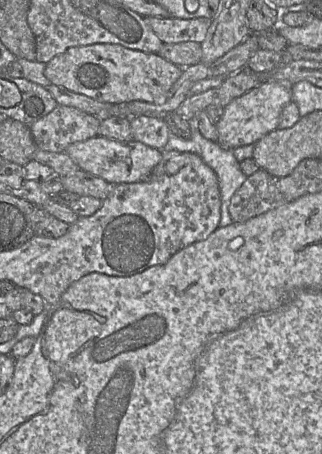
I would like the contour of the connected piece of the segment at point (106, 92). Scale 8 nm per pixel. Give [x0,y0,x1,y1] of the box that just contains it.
[44,43,182,103]

